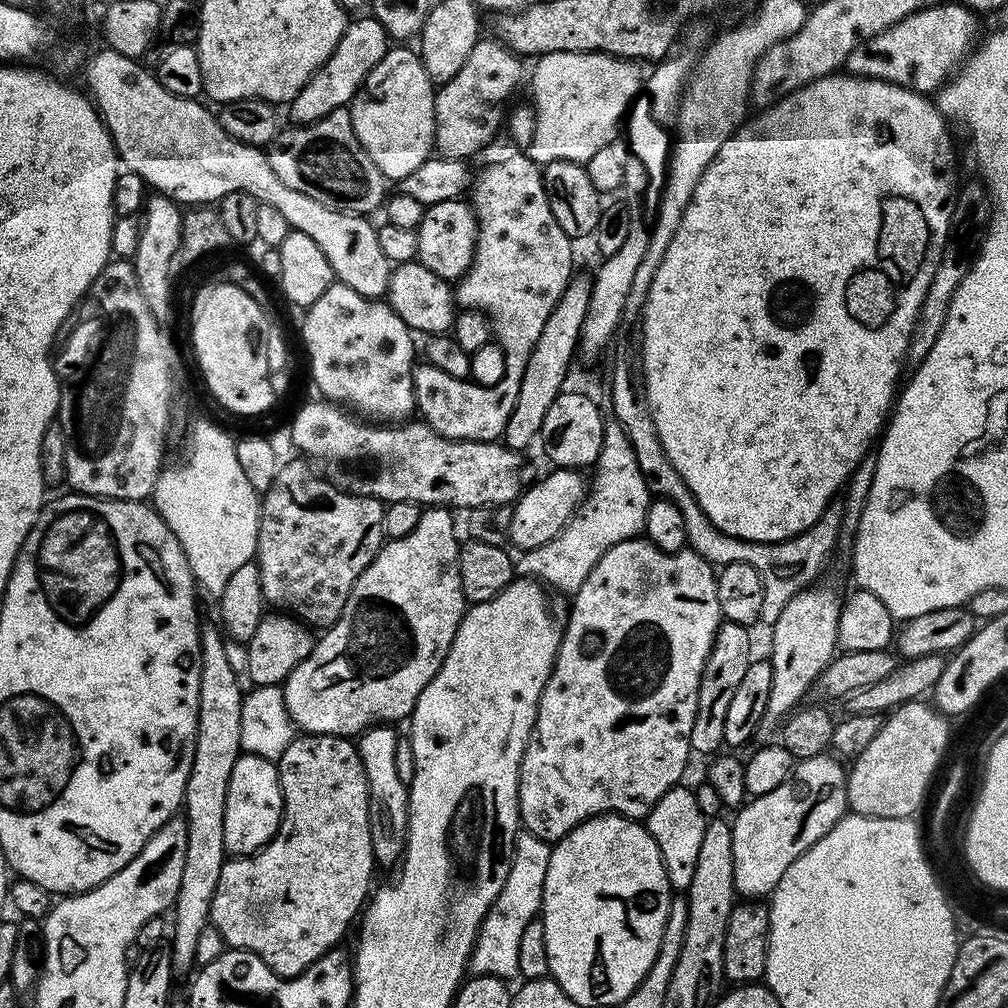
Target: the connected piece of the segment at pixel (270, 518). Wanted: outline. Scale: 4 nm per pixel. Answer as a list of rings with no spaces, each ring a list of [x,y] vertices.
[[[296,459],[300,460],[281,463],[274,486],[269,492],[263,493],[254,560],[260,565],[265,605],[272,607],[273,604],[276,607],[273,609],[294,616],[313,629],[323,630],[340,617],[354,582],[358,582],[366,566],[370,566],[372,559],[385,545],[382,518],[386,504],[373,496],[356,496],[352,492],[345,492],[323,475],[315,476],[312,473],[313,465],[307,459]]]

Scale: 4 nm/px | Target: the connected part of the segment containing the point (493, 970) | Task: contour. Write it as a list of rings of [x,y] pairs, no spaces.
[[[521,831],[516,835],[516,850],[512,854],[512,865],[510,866],[510,874],[506,878],[506,882],[502,886],[502,890],[498,894],[498,898],[493,904],[490,906],[490,910],[486,914],[486,918],[482,922],[482,926],[478,930],[478,934],[476,935],[476,946],[472,950],[472,958],[470,961],[470,968],[475,975],[478,976],[497,976],[498,979],[503,980],[505,982],[511,981],[511,976],[514,977],[519,973],[518,966],[518,946],[521,945],[521,937],[522,934],[525,933],[526,926],[531,924],[532,920],[537,919],[538,913],[541,911],[543,902],[544,902],[544,883],[546,882],[546,866],[550,866],[550,854],[552,853],[552,844],[547,840],[543,840],[542,838],[538,838],[534,834],[530,834],[529,832]]]

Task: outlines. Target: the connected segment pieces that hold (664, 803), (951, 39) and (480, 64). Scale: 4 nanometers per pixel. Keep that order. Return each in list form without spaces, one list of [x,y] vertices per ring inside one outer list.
[[[677,786],[672,788],[650,810],[646,818],[648,833],[654,838],[662,854],[666,878],[673,889],[686,890],[690,878],[694,878],[694,865],[698,862],[698,846],[702,846],[702,834],[706,817],[698,810],[698,798],[691,787]]]
[[[940,2],[908,15],[882,34],[860,43],[850,52],[845,69],[861,79],[886,81],[930,94],[934,89],[941,89],[950,74],[967,59],[973,47],[976,26],[978,30],[977,15],[963,3]]]
[[[481,38],[476,41],[474,50],[466,57],[466,63],[462,65],[462,70],[454,74],[445,84],[439,85],[435,89],[436,94],[436,142],[435,151],[445,160],[467,161],[468,156],[475,152],[480,152],[496,136],[496,131],[501,130],[506,120],[506,109],[509,107],[512,95],[516,92],[516,87],[520,84],[520,79],[525,79],[526,68],[522,65],[521,57],[511,52],[495,38]]]

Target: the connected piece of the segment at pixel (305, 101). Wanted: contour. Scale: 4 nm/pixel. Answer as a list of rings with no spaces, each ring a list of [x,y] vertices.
[[[365,14],[361,20],[349,19],[344,25],[342,38],[338,38],[338,46],[334,46],[334,54],[330,54],[328,61],[312,76],[311,82],[302,86],[302,90],[290,101],[291,123],[313,124],[326,118],[326,114],[351,105],[370,70],[374,70],[374,66],[382,62],[389,47],[389,34],[375,16]]]

